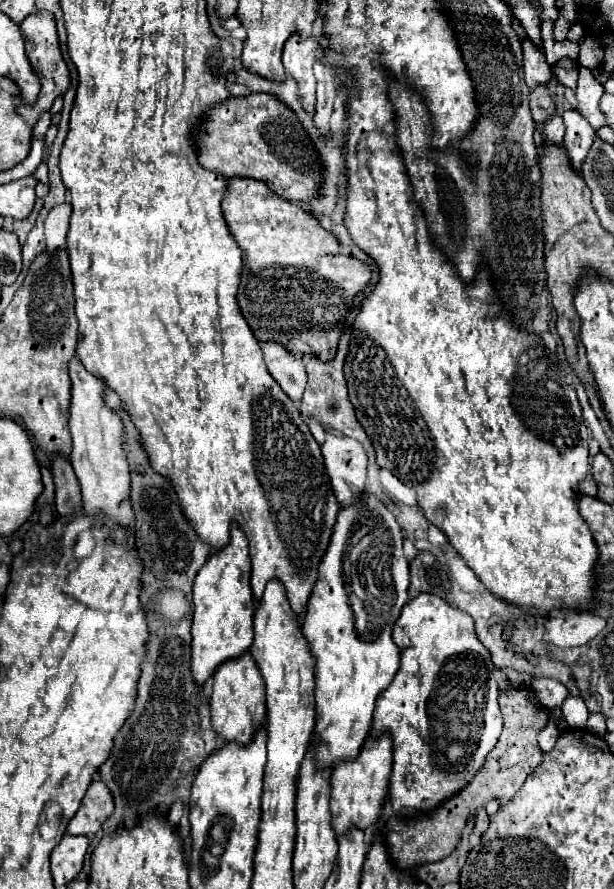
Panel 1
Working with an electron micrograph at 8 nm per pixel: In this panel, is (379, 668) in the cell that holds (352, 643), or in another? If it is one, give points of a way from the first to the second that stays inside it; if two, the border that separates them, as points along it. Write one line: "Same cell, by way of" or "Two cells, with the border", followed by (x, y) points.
Same cell, by way of (384, 655)

